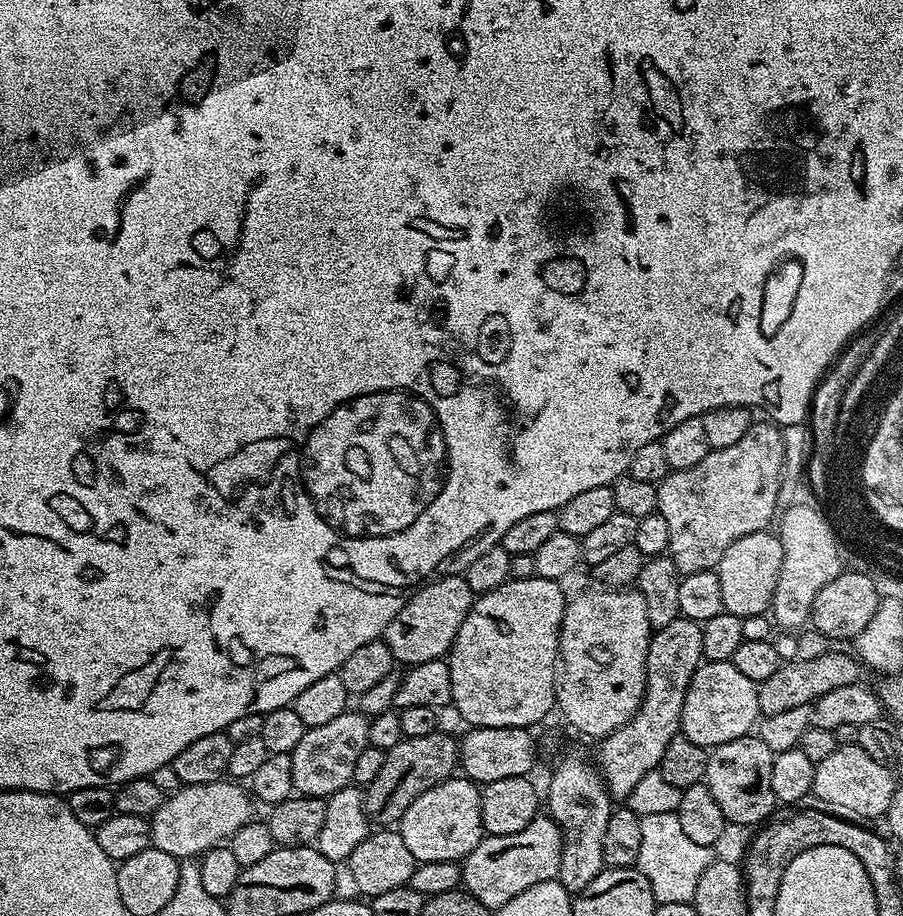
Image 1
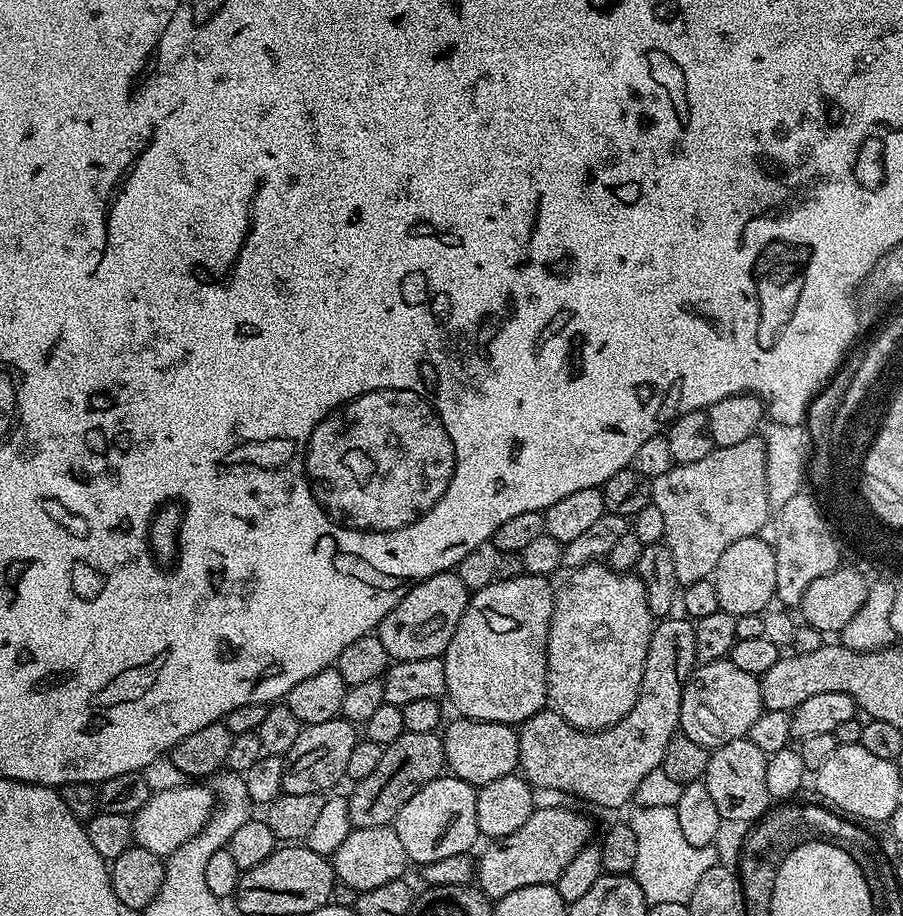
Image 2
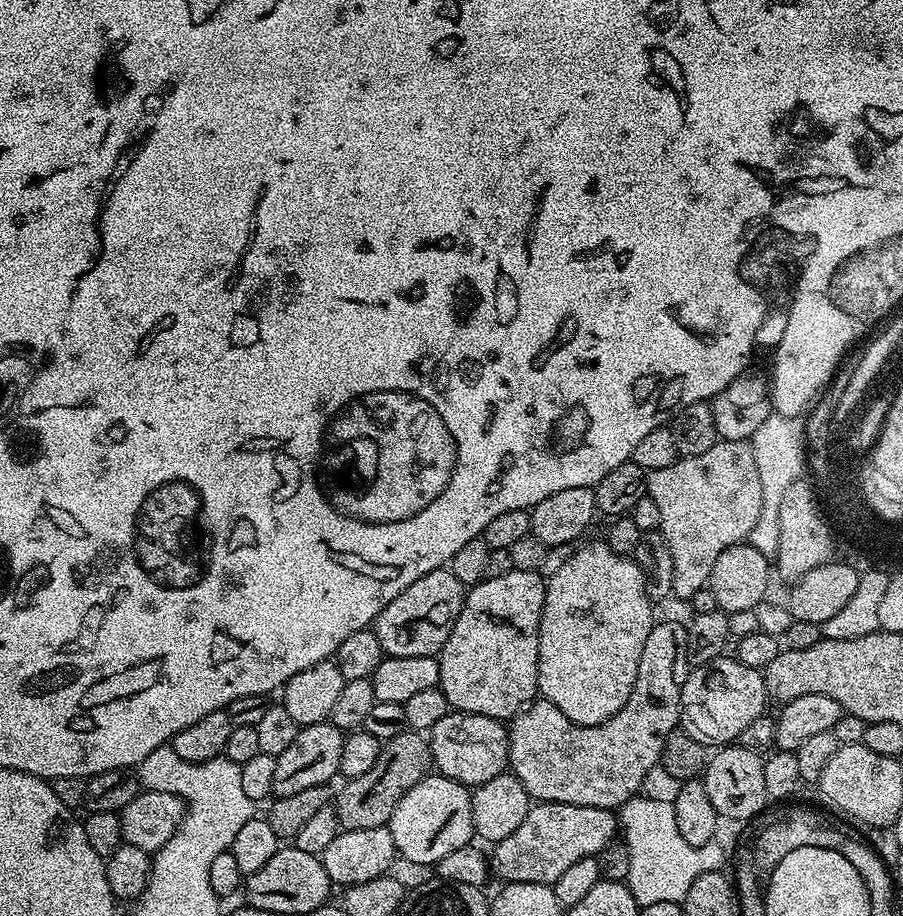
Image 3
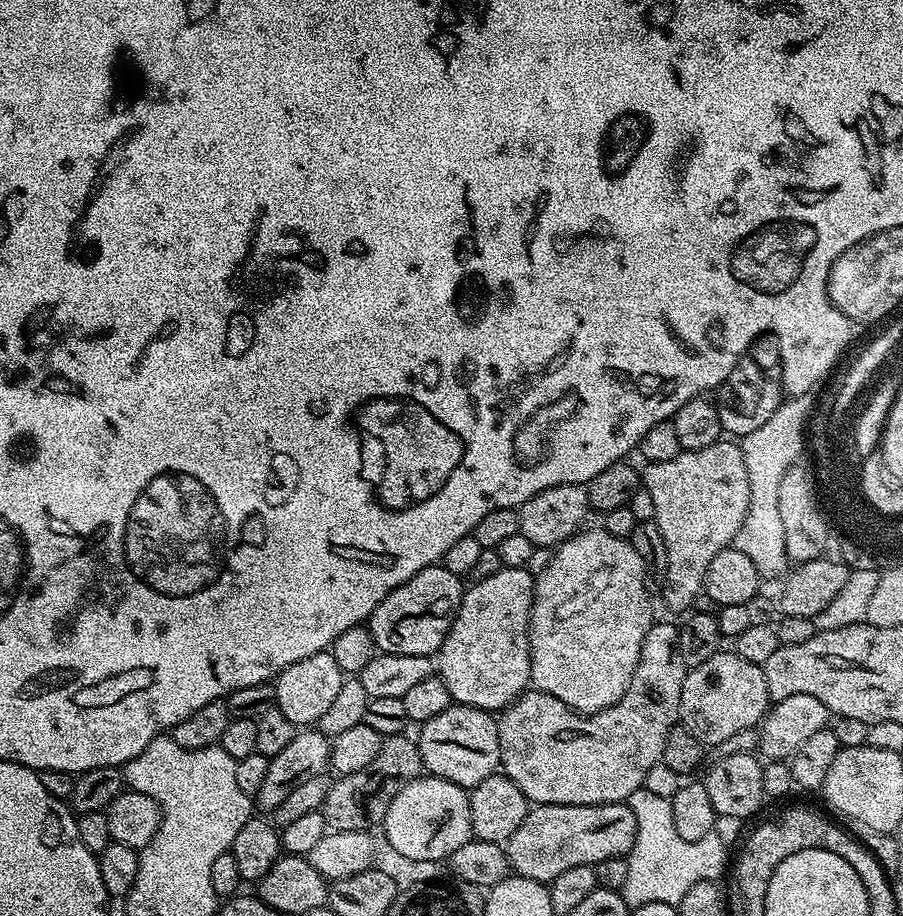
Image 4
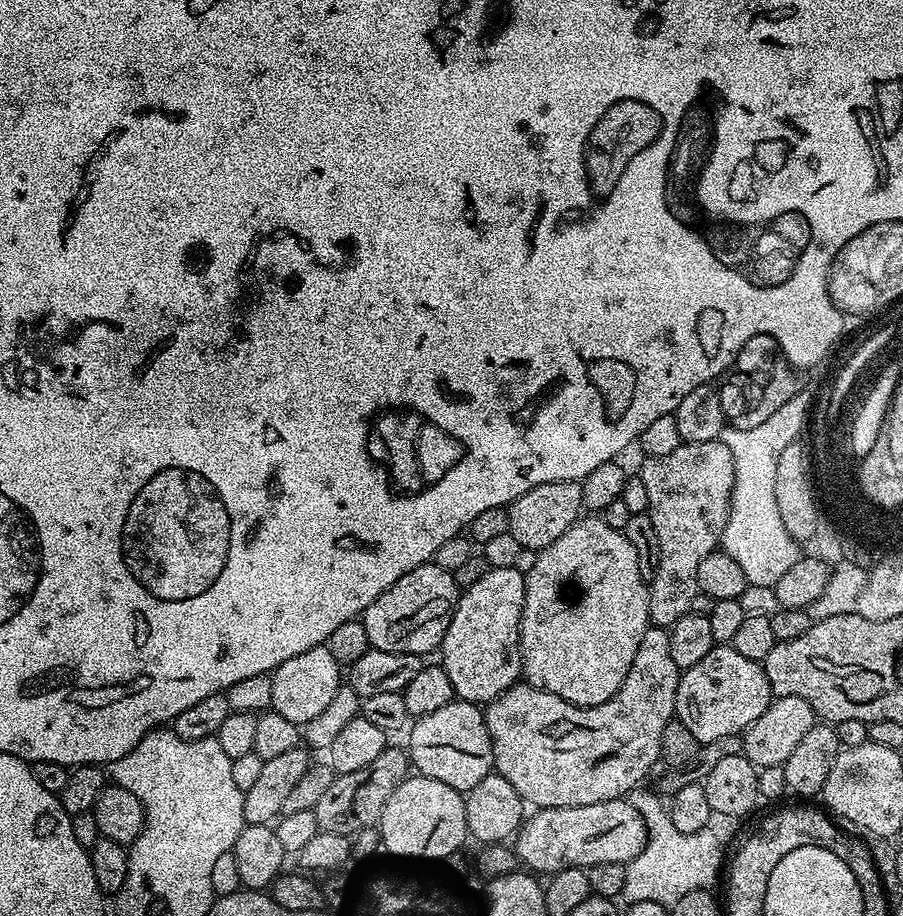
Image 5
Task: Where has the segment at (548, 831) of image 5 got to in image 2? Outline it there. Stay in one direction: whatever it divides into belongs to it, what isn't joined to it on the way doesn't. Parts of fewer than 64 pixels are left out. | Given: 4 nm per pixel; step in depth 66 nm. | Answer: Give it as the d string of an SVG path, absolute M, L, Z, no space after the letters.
M546 806L533 809L530 818L519 830L502 839L491 841L489 847L477 859L477 885L482 893L489 899L497 900L513 893L514 890L522 889L524 886L553 885L561 876L563 870L581 849L587 847L592 834L592 826L587 818L578 812L574 812L562 806Z

